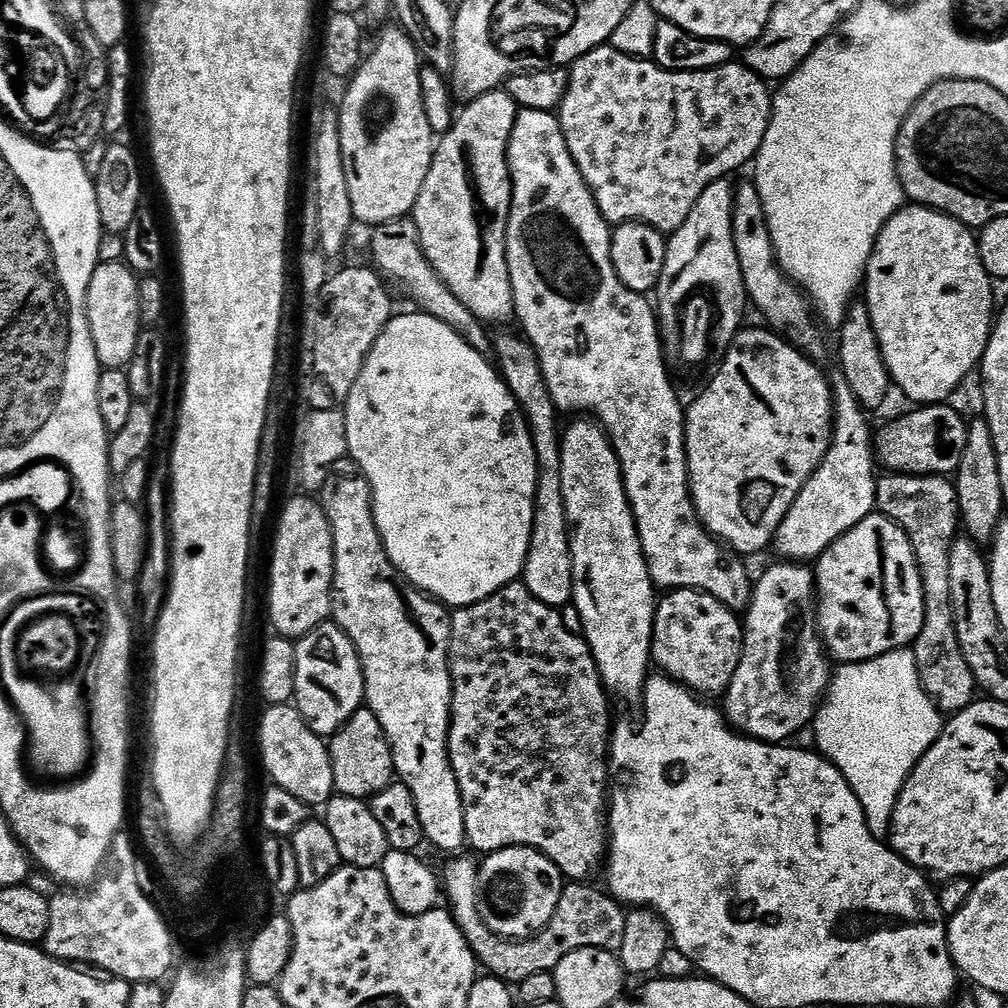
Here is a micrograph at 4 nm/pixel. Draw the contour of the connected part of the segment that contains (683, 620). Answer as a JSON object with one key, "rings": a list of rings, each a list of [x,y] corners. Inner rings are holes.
{"rings":[[[677,588],[669,591],[668,596],[656,605],[656,621],[652,624],[652,660],[661,673],[672,677],[690,691],[704,698],[719,697],[728,691],[734,678],[734,670],[738,670],[740,655],[744,649],[744,625],[741,617],[732,612],[718,598],[705,592],[695,592],[689,588]]]}

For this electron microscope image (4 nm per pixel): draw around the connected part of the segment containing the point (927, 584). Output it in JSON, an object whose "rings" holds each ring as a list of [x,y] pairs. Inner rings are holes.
{"rings":[[[884,474],[876,482],[876,508],[879,515],[893,520],[910,538],[922,578],[924,625],[914,645],[922,686],[941,713],[958,713],[974,703],[978,689],[970,666],[966,666],[962,646],[958,646],[950,592],[950,550],[962,528],[956,485],[947,476]]]}

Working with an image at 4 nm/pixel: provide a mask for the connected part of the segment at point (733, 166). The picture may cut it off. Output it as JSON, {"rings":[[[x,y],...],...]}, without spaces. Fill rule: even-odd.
{"rings":[[[605,46],[570,65],[568,90],[558,115],[566,146],[609,225],[648,224],[671,234],[686,222],[706,186],[755,161],[772,120],[774,96],[768,88],[740,62],[705,72],[671,72],[651,59],[636,59]]]}

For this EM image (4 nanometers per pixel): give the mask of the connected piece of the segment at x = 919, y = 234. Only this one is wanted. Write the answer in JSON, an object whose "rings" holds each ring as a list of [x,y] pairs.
{"rings":[[[905,206],[896,215],[891,216],[887,226],[880,232],[876,240],[876,248],[872,257],[868,259],[868,270],[866,273],[866,292],[868,297],[866,303],[870,310],[870,318],[874,322],[874,330],[878,334],[878,342],[882,350],[884,364],[888,367],[888,373],[892,376],[893,385],[901,388],[910,399],[913,405],[923,406],[925,404],[943,404],[949,399],[948,395],[971,374],[972,371],[981,367],[984,351],[988,345],[988,339],[992,336],[994,327],[994,308],[992,312],[992,287],[994,281],[988,275],[986,266],[982,266],[980,257],[980,245],[973,229],[968,228],[962,222],[950,218],[945,212],[935,212],[933,208],[921,208],[919,206]]]}

